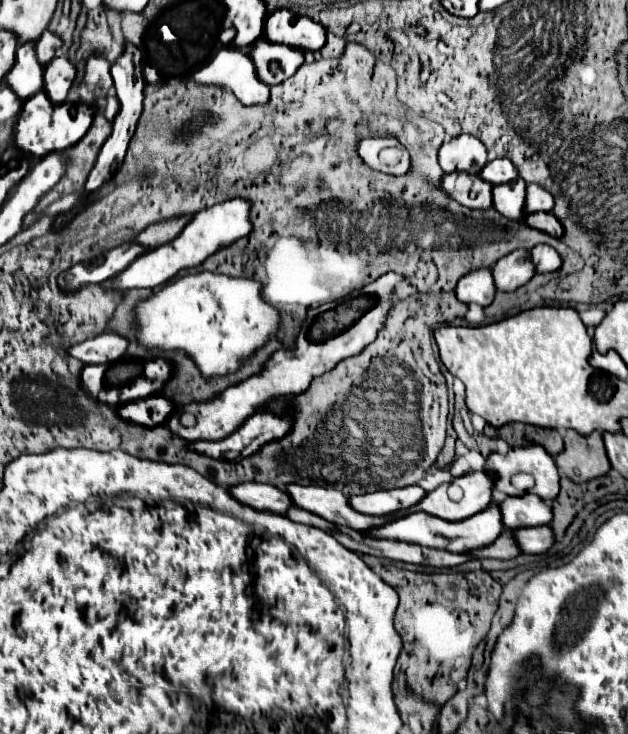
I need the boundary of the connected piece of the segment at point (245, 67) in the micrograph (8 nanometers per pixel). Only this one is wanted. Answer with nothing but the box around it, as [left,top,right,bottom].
[193,48,269,106]

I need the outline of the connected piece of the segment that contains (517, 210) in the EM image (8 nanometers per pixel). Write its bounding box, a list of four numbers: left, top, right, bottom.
[493,180,525,220]

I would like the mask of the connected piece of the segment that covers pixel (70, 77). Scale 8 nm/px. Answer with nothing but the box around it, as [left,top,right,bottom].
[45,56,75,104]

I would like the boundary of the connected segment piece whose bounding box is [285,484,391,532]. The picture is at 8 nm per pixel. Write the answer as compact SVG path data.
M287 486L285 492L289 498L293 498L293 504L297 508L303 508L311 514L317 514L325 518L327 522L349 526L359 532L373 530L377 526L383 526L391 520L391 516L365 516L357 514L351 506L349 500L333 488L321 488L321 486Z

